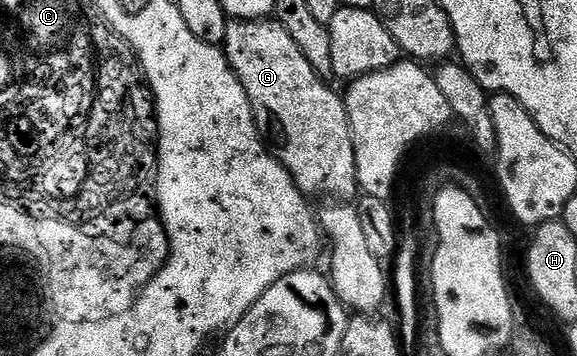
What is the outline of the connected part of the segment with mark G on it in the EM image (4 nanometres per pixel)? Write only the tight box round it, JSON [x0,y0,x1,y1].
[221,18,360,202]

